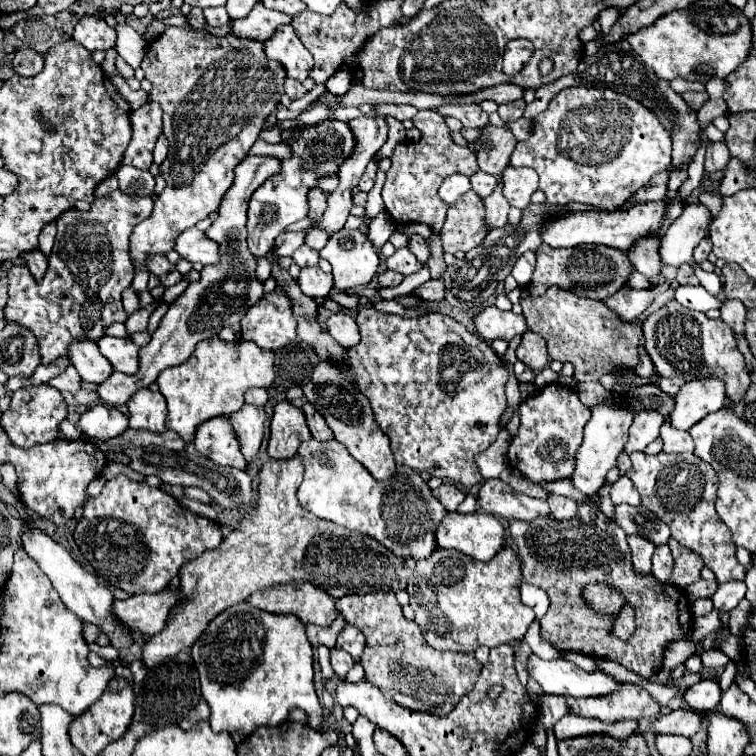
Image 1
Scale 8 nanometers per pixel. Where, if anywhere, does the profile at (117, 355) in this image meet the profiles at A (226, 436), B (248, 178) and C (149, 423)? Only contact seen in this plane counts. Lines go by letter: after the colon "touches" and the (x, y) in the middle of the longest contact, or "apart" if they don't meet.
A: apart
B: touches (138, 368)
C: apart

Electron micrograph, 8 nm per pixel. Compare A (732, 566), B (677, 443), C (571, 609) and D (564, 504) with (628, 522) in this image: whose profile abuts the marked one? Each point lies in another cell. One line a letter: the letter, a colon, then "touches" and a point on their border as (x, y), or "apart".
A: touches (657, 517)
B: apart
C: touches (620, 527)
D: apart

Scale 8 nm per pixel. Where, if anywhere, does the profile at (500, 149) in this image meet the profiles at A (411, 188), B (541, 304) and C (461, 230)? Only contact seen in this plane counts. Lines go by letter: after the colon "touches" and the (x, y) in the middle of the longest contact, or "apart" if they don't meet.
A: touches (474, 157)
B: apart
C: apart

